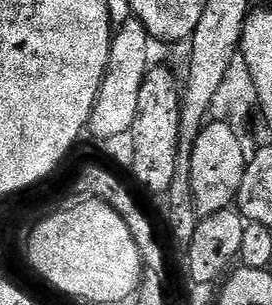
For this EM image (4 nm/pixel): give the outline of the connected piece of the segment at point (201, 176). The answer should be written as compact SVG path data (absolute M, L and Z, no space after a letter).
M210 121L195 140L191 152L191 189L195 191L197 213L204 216L228 210L237 201L237 193L247 163L245 146L228 121Z

